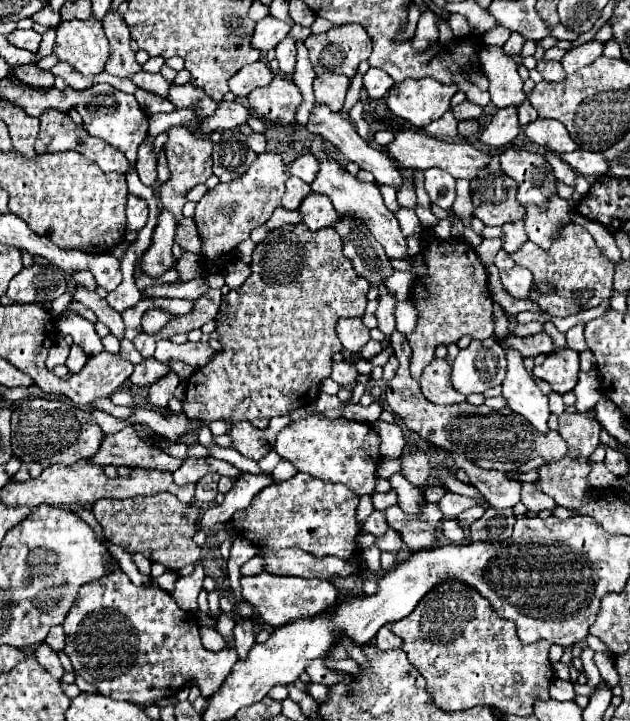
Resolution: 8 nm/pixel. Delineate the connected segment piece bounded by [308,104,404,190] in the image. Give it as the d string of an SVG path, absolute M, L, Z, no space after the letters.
M316 104L314 110L312 110L312 114L310 114L310 120L308 120L308 130L314 132L314 134L324 136L326 140L330 140L330 142L332 142L332 144L334 144L348 160L356 162L362 170L372 172L378 184L386 184L386 186L392 186L392 188L396 188L396 190L402 188L402 184L404 184L402 170L392 162L390 156L386 156L386 154L380 152L378 148L372 148L368 142L364 142L364 140L358 136L354 124L352 124L346 116L334 114L334 112L330 112L328 106L318 106L318 104Z

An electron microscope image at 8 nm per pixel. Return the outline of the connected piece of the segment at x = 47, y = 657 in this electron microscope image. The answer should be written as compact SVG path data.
M42 642L42 644L38 644L36 646L36 660L38 660L38 664L40 666L44 666L54 678L62 678L62 674L64 674L64 668L62 668L62 664L60 664L60 660L58 660L58 654L46 644L46 642Z

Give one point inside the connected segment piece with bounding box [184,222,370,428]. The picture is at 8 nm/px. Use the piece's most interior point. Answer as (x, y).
(278, 330)

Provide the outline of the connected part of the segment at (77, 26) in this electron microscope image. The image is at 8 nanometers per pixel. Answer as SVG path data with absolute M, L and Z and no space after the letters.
M94 18L60 22L54 54L62 62L70 62L82 74L102 72L108 58L108 40L102 22Z

